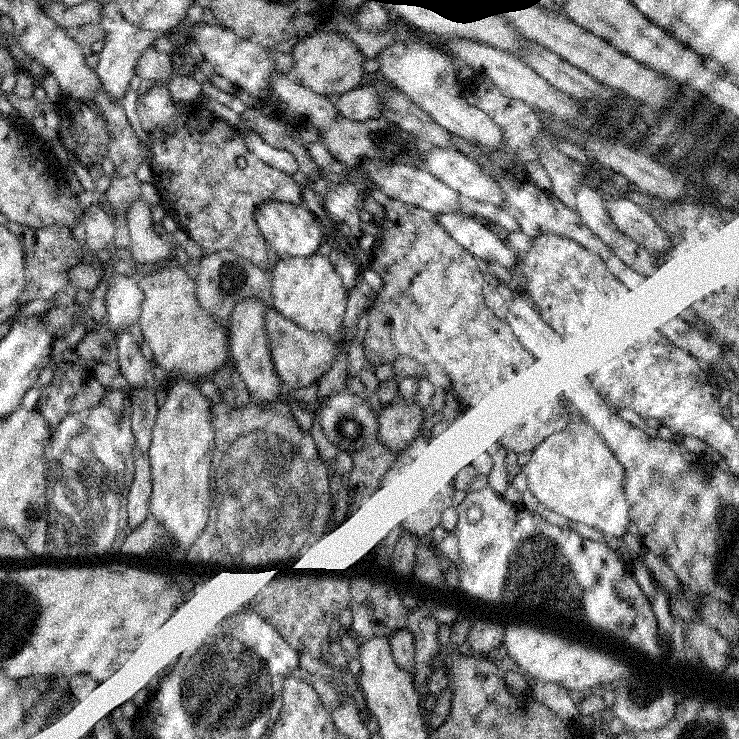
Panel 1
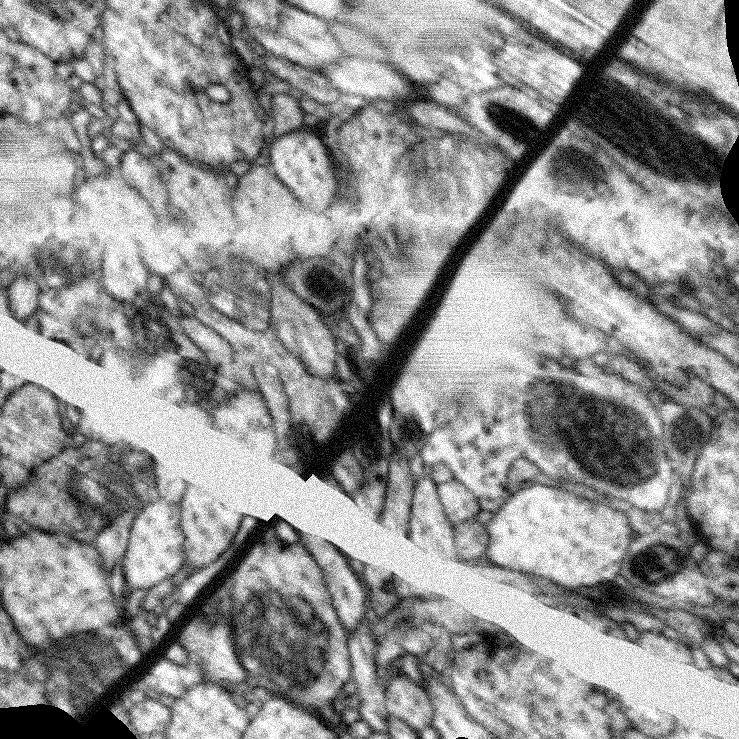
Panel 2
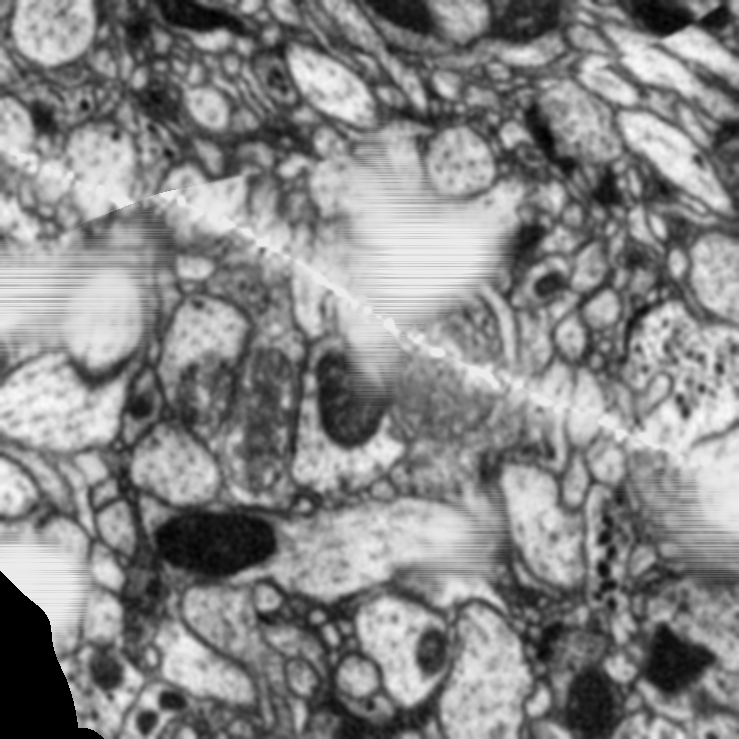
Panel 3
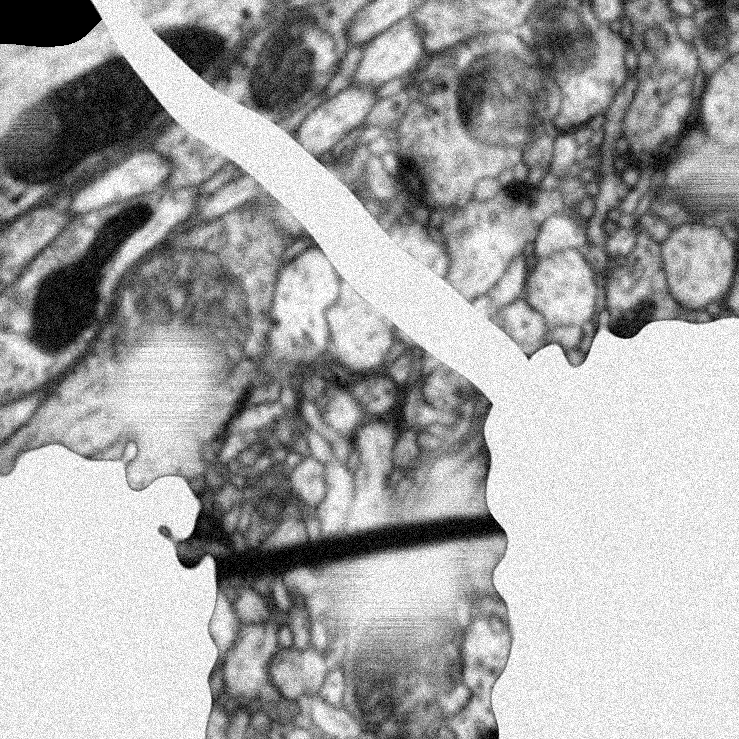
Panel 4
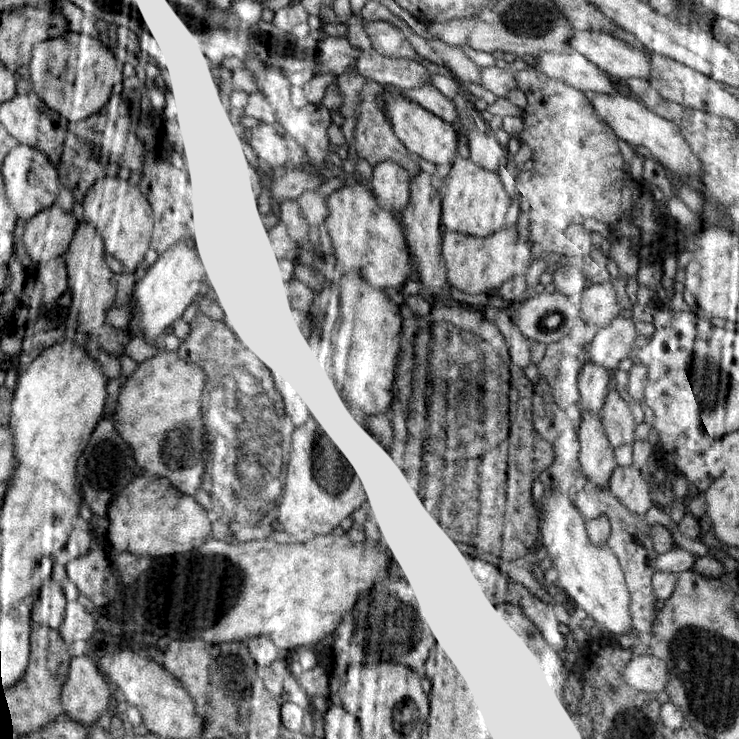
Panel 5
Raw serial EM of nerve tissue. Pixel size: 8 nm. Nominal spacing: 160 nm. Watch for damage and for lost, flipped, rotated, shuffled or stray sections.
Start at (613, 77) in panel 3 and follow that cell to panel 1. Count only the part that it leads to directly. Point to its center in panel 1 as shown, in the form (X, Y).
(412, 185)

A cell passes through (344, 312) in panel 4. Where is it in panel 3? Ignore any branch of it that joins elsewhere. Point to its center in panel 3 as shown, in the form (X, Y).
(460, 164)

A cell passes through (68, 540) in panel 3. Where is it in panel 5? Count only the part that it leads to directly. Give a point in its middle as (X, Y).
(49, 611)

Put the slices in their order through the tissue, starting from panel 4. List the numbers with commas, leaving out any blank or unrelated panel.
4, 2, 1, 5, 3

